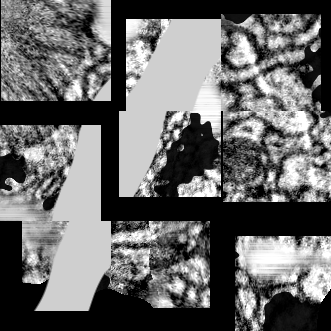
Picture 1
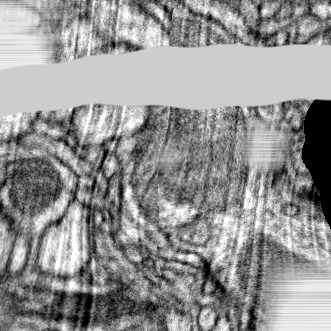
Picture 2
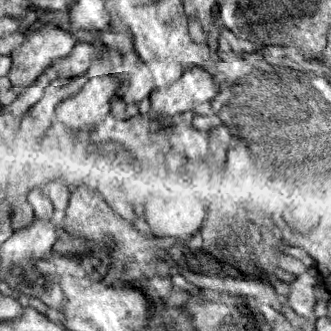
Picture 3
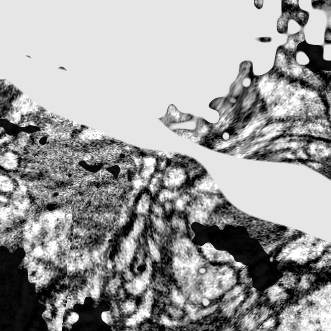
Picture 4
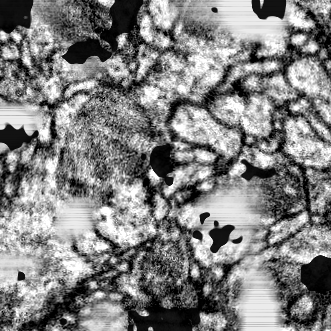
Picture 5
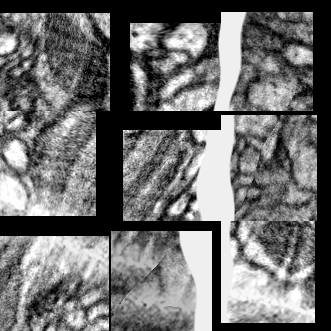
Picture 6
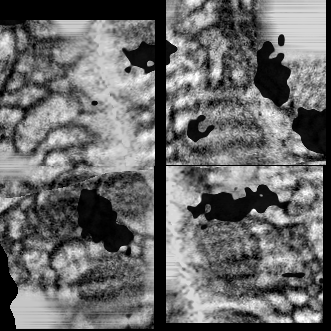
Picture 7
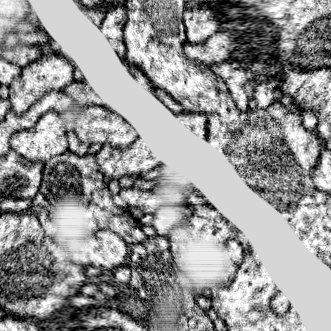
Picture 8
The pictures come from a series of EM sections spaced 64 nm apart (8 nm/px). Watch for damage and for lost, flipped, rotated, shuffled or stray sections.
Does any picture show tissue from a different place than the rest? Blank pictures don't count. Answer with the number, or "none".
none

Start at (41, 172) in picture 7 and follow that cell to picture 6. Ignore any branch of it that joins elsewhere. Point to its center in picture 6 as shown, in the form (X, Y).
(310, 168)

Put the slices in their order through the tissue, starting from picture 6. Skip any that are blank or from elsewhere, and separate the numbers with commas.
6, 4, 2, 1, 3, 5, 8, 7

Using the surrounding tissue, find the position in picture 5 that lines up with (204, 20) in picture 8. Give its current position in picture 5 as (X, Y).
(161, 12)

